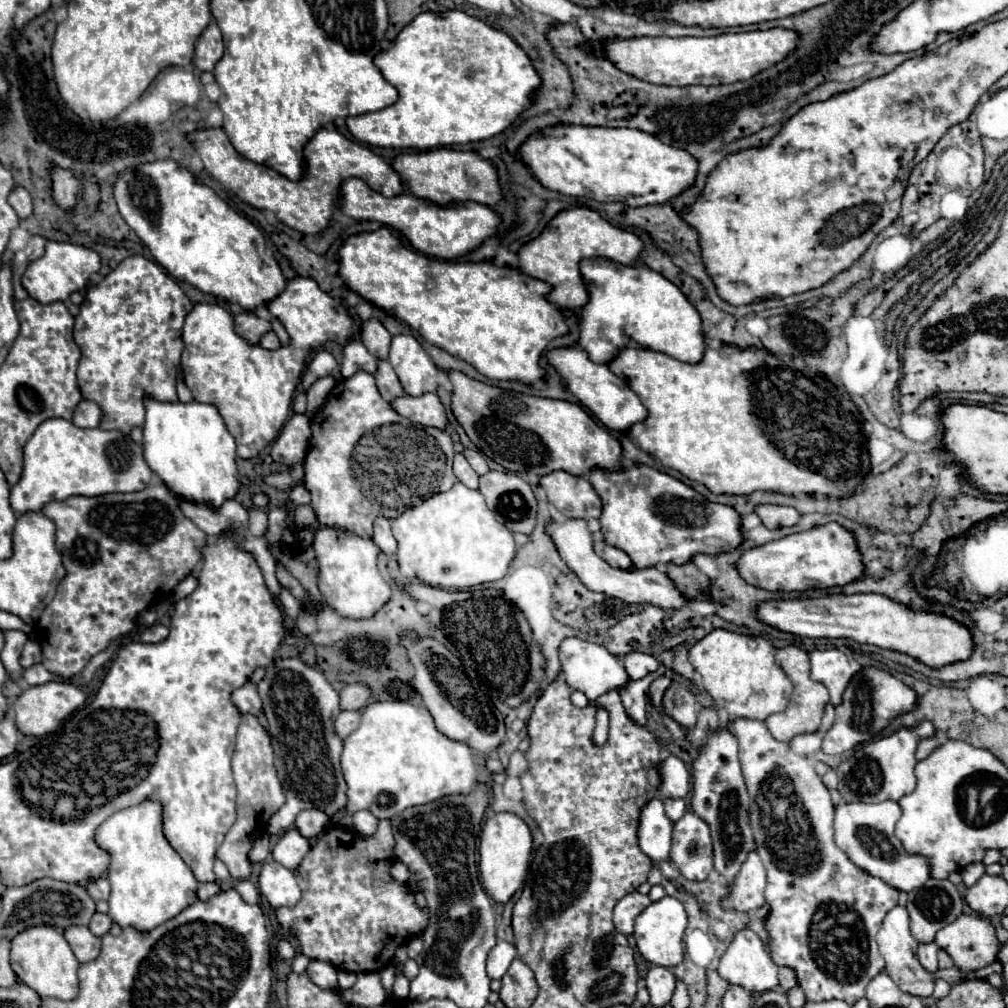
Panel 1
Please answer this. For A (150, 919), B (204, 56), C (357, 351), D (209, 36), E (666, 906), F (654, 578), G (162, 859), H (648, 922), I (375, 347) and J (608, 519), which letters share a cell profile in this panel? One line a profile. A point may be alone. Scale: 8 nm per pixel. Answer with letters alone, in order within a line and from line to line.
A G
B D
C
E H
F
I
J

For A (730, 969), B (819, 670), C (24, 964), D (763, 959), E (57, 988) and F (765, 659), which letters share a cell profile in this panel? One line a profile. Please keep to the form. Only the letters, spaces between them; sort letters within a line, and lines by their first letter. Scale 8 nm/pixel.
A D
B
C E
F

